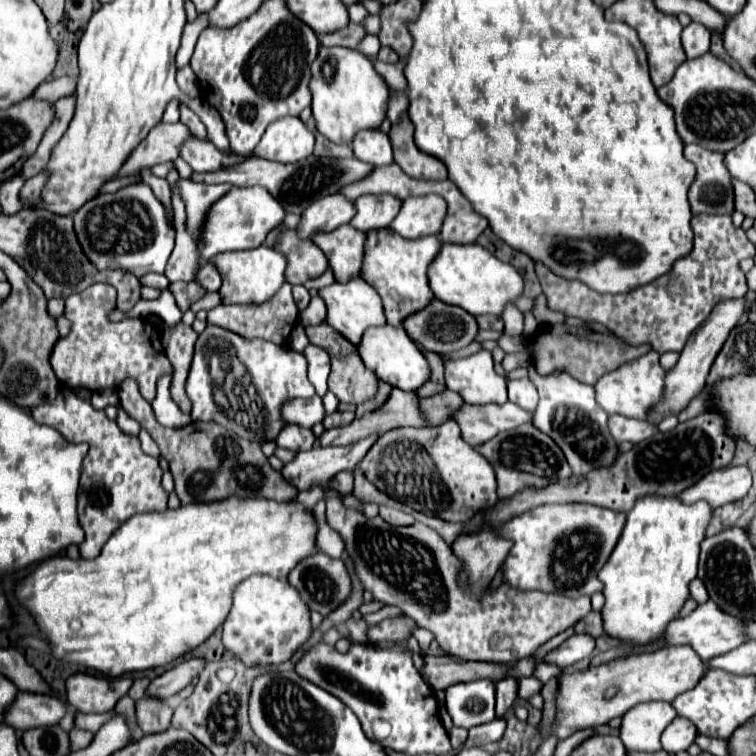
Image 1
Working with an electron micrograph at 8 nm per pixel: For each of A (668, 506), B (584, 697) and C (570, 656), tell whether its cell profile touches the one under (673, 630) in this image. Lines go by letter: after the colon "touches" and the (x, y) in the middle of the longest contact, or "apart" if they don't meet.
A: touches (666, 628)
B: touches (690, 646)
C: apart

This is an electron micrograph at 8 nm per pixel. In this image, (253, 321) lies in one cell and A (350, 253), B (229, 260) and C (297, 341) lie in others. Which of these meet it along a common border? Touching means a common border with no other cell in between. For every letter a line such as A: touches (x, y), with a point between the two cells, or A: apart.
A: apart
B: touches (254, 303)
C: touches (289, 334)

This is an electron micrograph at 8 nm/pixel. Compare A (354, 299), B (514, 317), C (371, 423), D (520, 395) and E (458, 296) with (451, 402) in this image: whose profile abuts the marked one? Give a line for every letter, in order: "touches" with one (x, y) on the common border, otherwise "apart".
A: apart
B: apart
C: touches (421, 412)
D: apart
E: apart

